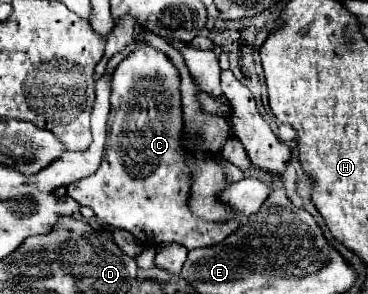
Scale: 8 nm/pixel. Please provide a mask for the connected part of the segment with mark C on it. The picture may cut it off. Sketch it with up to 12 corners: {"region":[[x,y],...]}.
{"region":[[137,39],[113,71],[99,169],[67,187],[145,247],[211,247],[269,195],[217,193],[237,213],[191,213],[179,71]]}

